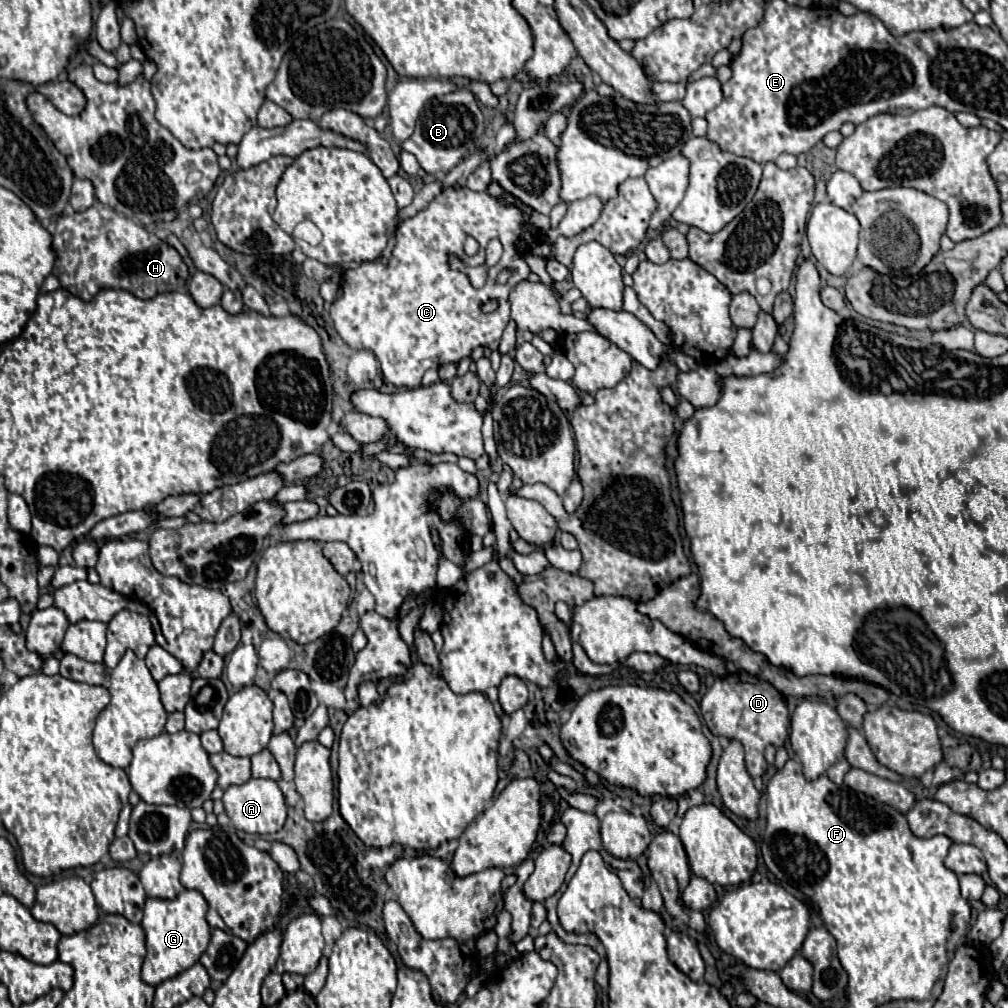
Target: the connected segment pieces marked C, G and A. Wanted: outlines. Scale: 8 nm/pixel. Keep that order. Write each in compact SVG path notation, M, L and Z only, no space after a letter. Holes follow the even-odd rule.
M469 188L443 190L425 210L397 224L395 246L387 266L363 262L343 272L341 296L329 310L337 334L355 350L371 350L387 382L397 388L419 388L425 370L449 362L457 364L461 358L471 356L477 346L497 350L501 332L509 322L509 290L529 276L529 266L521 252L531 250L541 240L539 234L527 230L525 222L527 216L521 210L503 204L487 192L473 192ZM467 236L479 242L475 256L463 252ZM493 238L503 244L501 260L487 270L483 288L475 290L467 274L447 266L447 254L457 254L469 266L483 266L485 246ZM501 270L511 270L505 284L495 282ZM489 300L497 302L497 310L485 314L481 306Z
M185 890L173 900L159 900L159 898L145 900L145 910L141 920L147 938L147 954L141 972L143 982L147 982L149 986L157 986L159 982L191 968L199 960L199 956L203 954L203 950L209 946L211 940L211 928L205 920L207 908L209 906L205 898L197 890Z
M251 778L245 784L229 786L221 800L223 800L223 808L225 808L225 814L229 816L231 824L237 830L243 830L247 834L273 834L279 828L283 828L283 824L287 820L287 804L285 804L283 792L279 790L275 780Z

